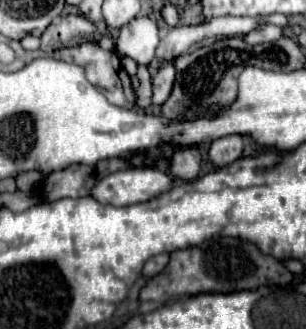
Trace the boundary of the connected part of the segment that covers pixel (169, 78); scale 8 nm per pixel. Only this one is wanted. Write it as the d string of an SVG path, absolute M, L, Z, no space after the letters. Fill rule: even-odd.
M167 63L153 77L153 105L161 107L169 99L171 89L173 89L173 81L175 81L175 65Z

